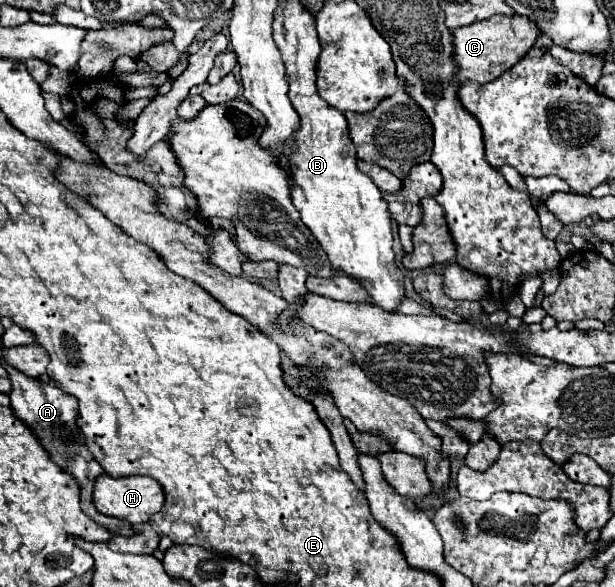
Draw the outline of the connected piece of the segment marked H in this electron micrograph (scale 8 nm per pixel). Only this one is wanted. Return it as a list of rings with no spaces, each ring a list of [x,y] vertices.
[[[100,475],[96,485],[94,485],[94,505],[100,513],[112,515],[118,519],[126,519],[132,525],[146,523],[154,513],[158,513],[164,505],[164,489],[156,479],[142,477],[142,475],[132,475],[132,477],[110,477],[110,475]]]

